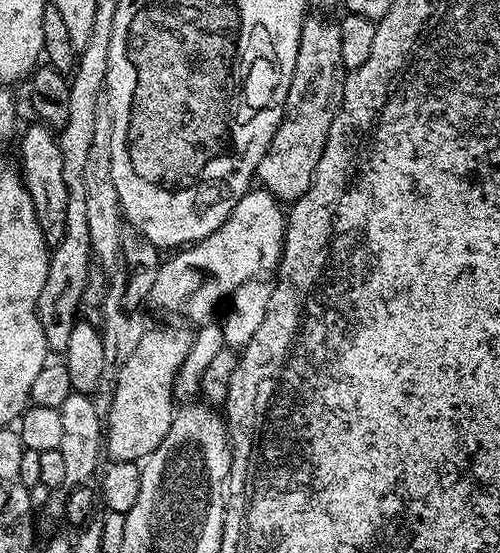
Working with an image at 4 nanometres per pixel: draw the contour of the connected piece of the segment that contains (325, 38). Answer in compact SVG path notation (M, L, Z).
M304 17L303 20L301 44L297 48L297 64L293 68L293 80L289 84L283 119L277 132L273 132L273 140L265 156L261 156L261 164L257 171L258 185L283 204L293 204L311 186L317 164L325 152L325 140L329 140L329 128L333 124L340 104L343 103L343 93L349 73L343 67L341 60L341 28L338 21L322 22L319 18L311 17Z

